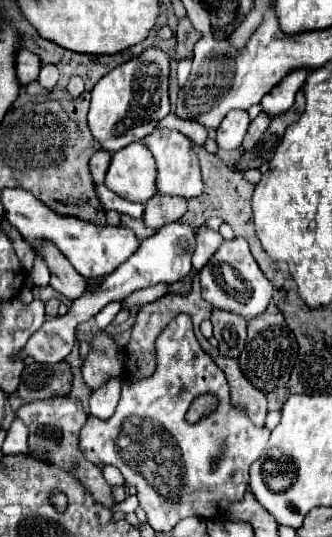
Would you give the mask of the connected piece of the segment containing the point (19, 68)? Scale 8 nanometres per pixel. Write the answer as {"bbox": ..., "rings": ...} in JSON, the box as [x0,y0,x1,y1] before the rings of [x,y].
{"bbox":[16,50,42,84],"rings":[[[18,50],[16,54],[16,72],[18,72],[18,80],[20,84],[30,84],[30,82],[36,82],[38,80],[38,74],[40,74],[40,68],[42,68],[42,62],[38,60],[38,56],[34,56],[34,52],[30,50]]]}

